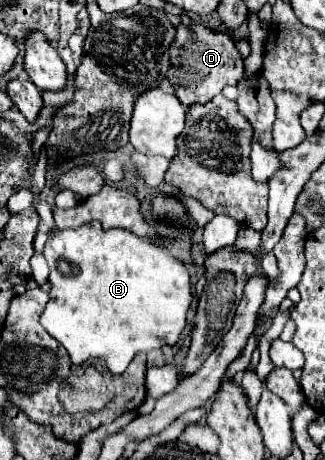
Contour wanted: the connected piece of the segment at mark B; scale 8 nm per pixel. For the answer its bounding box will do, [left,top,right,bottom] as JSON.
[41,221,193,373]

